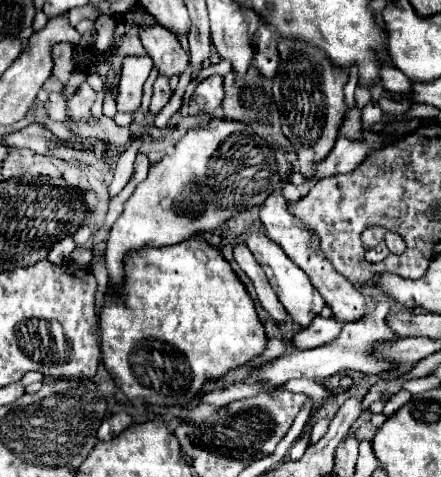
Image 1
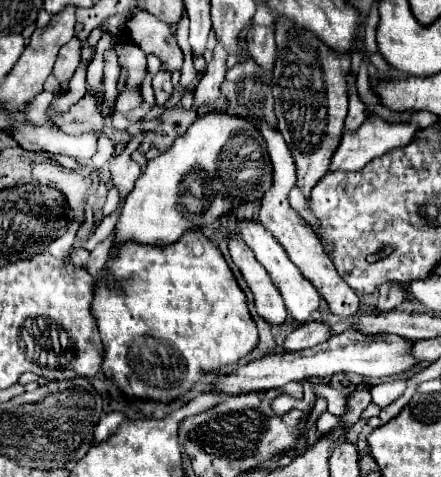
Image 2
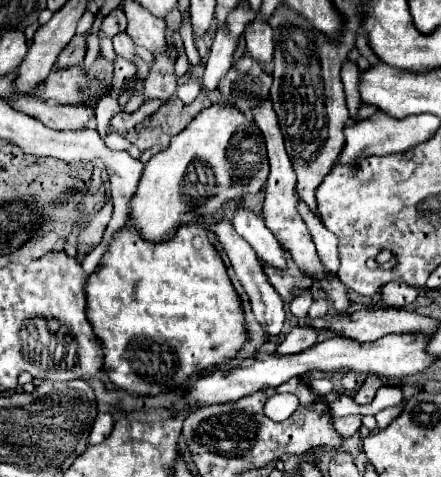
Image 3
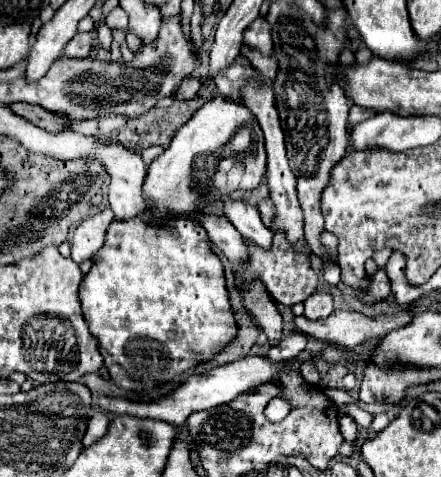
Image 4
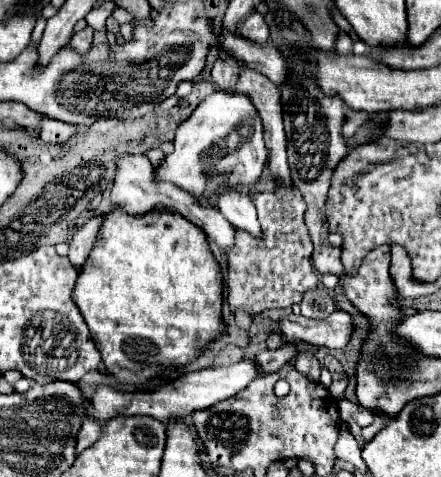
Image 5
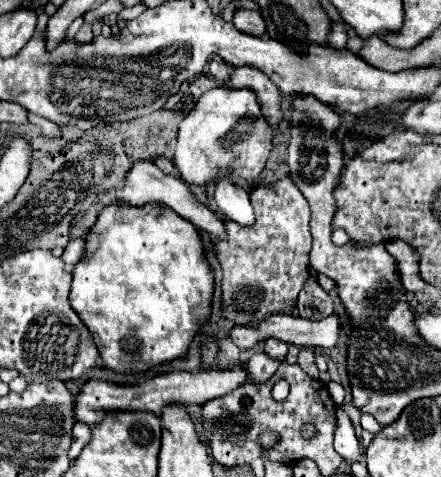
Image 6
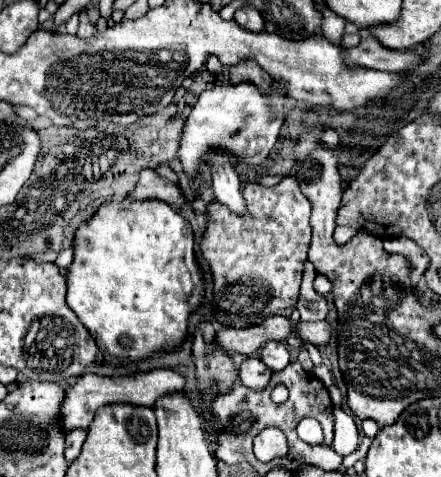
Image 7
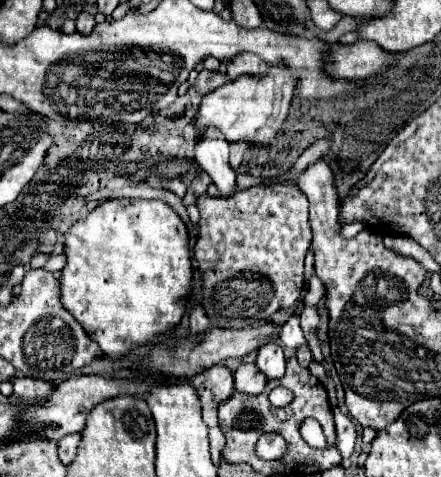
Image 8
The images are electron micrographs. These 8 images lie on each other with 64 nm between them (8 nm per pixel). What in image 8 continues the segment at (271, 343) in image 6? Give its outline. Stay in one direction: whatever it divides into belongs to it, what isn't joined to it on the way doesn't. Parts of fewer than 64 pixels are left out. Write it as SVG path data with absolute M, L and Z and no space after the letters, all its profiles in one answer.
M268 344L268 346L258 348L256 366L268 380L274 380L274 378L284 376L286 356L284 356L284 352L282 352L282 348L278 344Z

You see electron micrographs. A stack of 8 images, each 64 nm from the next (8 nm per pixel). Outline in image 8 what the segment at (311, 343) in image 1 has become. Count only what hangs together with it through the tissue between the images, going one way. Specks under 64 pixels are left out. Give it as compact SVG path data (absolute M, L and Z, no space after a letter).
M240 364L234 372L234 390L248 396L258 396L266 386L264 376L256 372L256 364Z

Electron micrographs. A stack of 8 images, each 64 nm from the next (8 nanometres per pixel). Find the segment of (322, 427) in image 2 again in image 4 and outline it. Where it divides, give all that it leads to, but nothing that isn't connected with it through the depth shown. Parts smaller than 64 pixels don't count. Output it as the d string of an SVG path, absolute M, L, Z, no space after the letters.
M346 415L339 417L339 430L343 436L350 442L355 441L357 437L357 424L352 418Z

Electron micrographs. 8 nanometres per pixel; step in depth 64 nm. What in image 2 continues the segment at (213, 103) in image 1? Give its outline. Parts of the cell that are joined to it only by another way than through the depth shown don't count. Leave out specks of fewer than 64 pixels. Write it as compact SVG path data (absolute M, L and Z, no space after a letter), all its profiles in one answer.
M216 44L214 52L212 52L212 60L208 62L208 66L202 74L200 84L196 86L196 100L194 100L196 106L210 104L220 98L220 84L226 76L226 58L228 58L228 52L224 50L224 46Z

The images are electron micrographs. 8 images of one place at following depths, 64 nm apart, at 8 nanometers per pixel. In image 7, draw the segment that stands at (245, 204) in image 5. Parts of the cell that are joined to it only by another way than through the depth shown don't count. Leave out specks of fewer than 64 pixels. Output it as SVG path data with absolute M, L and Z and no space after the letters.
M214 148L214 152L208 152L206 166L212 172L212 186L214 186L216 200L226 204L232 212L244 214L242 184L240 184L240 178L236 174L234 160L230 160L224 150L216 152L216 148Z

